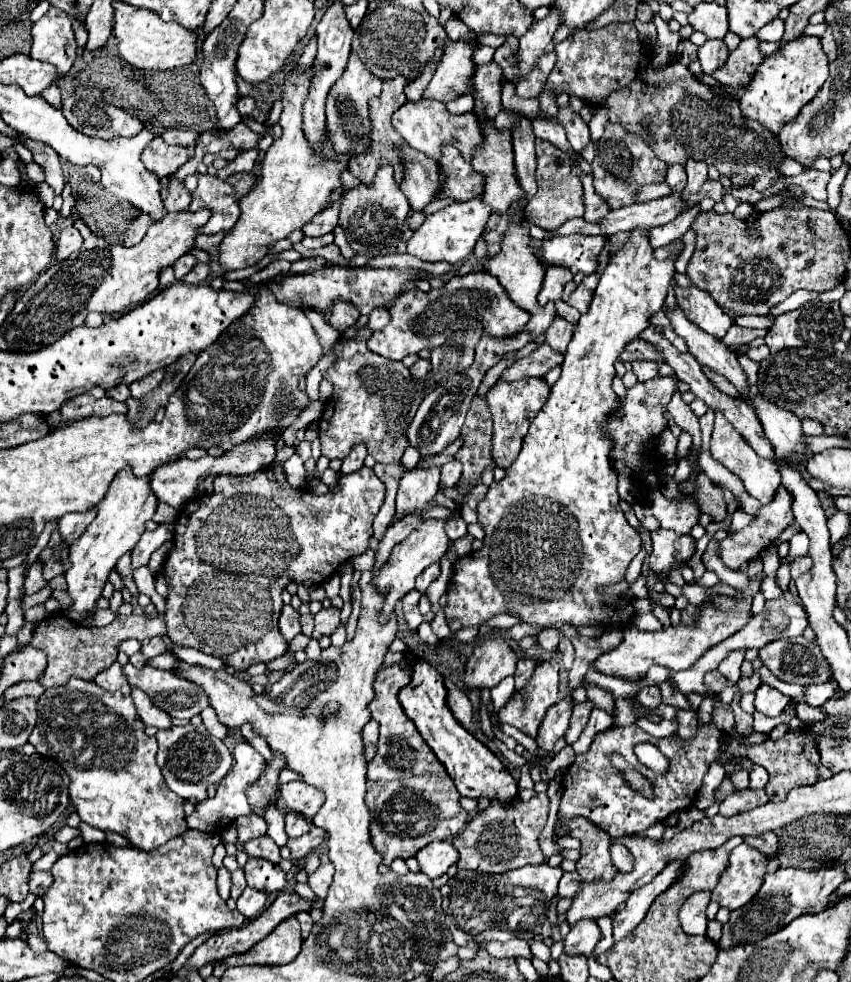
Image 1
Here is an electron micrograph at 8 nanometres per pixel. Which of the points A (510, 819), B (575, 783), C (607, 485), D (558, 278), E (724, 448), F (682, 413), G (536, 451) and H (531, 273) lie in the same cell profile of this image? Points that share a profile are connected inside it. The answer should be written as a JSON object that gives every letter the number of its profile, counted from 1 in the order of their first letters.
{"A":1,"B":2,"C":3,"D":4,"E":5,"F":6,"G":3,"H":7}

